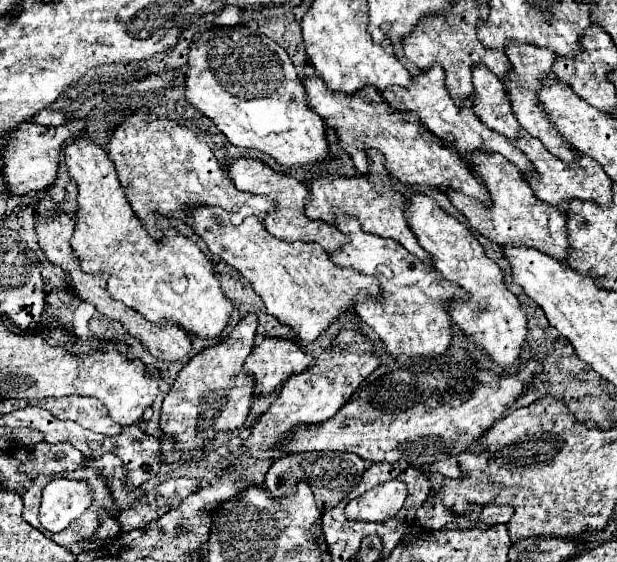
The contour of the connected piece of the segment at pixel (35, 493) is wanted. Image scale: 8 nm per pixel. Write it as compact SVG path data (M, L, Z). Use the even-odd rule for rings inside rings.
M37 475L33 479L33 485L21 495L23 497L23 519L37 529L39 525L39 505L41 505L41 491L43 485L49 483L53 477L51 475Z

